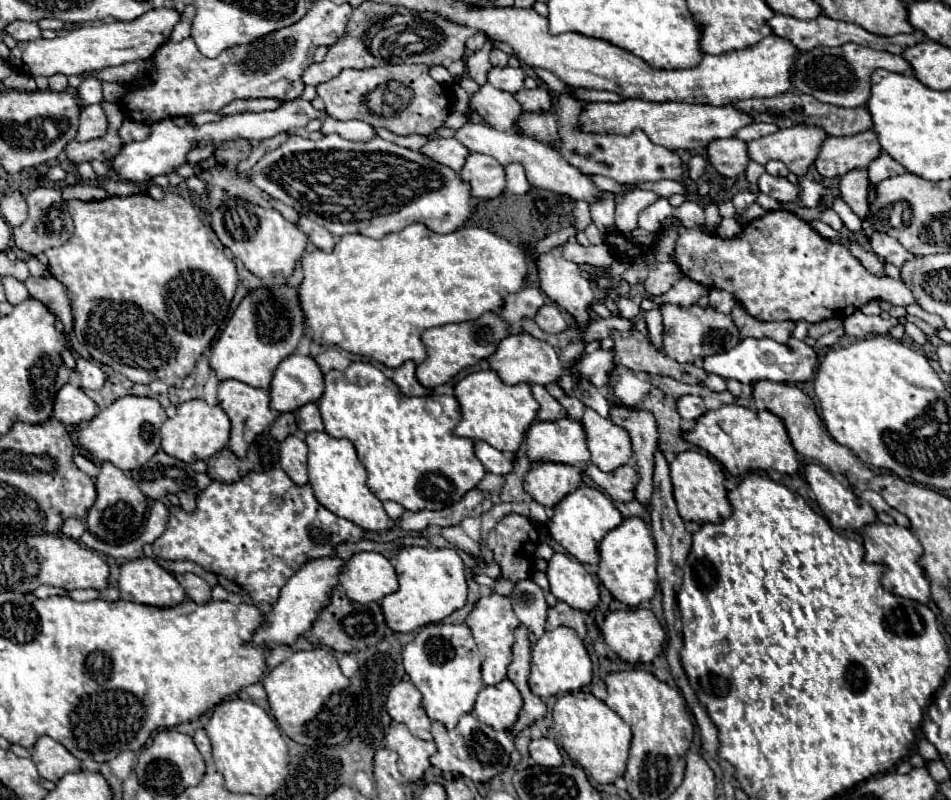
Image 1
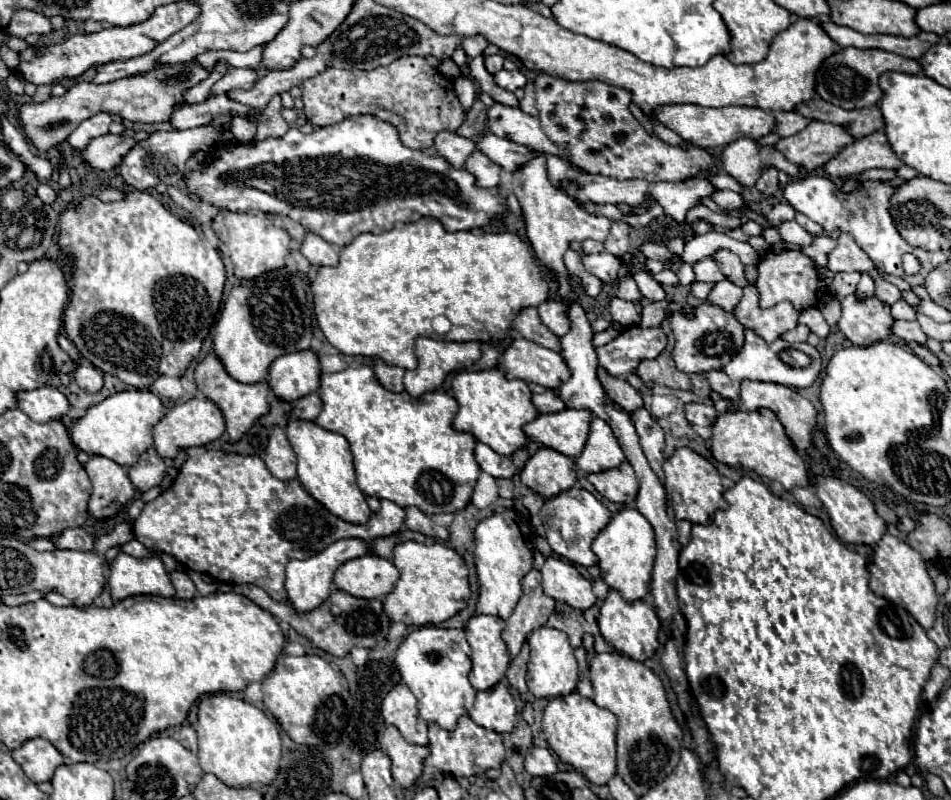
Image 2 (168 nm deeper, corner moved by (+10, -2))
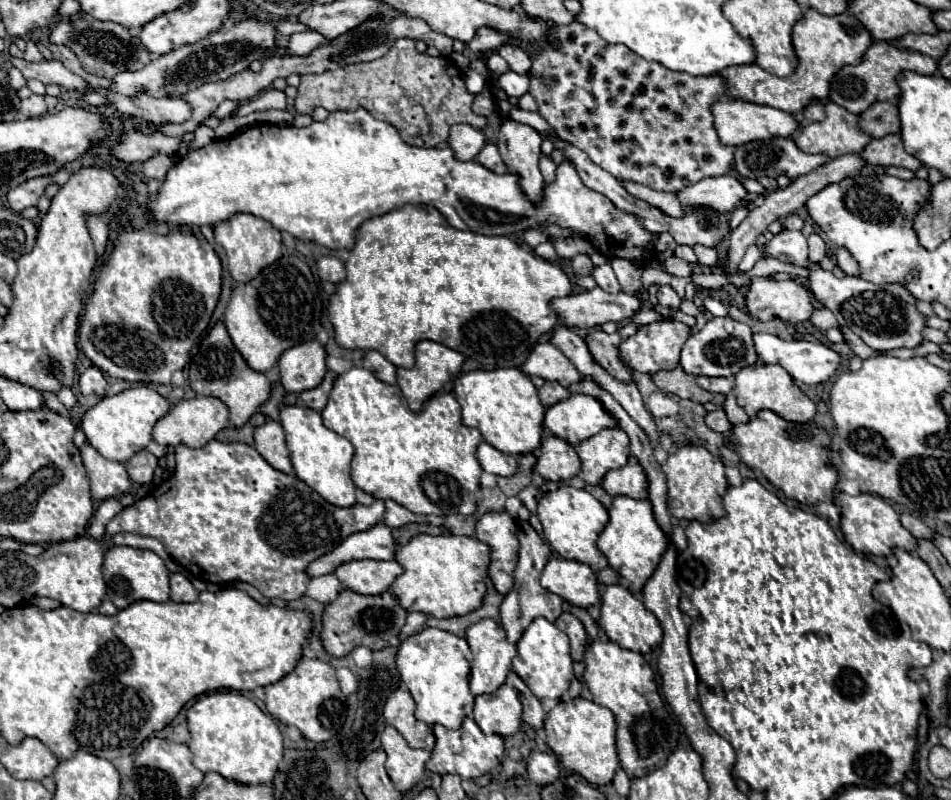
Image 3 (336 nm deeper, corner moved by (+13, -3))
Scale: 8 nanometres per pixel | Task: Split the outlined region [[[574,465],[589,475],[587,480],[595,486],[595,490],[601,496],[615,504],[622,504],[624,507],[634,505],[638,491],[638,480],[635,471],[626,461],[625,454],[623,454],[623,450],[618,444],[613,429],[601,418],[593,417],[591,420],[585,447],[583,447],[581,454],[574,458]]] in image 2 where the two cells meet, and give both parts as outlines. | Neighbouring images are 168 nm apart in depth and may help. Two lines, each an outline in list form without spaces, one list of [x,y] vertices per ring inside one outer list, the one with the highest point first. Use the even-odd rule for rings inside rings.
[[[593,417],[585,447],[581,454],[574,458],[574,465],[589,474],[617,468],[624,461],[625,454],[611,426],[601,418]]]
[[[628,461],[622,462],[617,468],[588,475],[587,480],[607,500],[615,504],[622,504],[624,507],[634,505],[638,491],[638,480]]]

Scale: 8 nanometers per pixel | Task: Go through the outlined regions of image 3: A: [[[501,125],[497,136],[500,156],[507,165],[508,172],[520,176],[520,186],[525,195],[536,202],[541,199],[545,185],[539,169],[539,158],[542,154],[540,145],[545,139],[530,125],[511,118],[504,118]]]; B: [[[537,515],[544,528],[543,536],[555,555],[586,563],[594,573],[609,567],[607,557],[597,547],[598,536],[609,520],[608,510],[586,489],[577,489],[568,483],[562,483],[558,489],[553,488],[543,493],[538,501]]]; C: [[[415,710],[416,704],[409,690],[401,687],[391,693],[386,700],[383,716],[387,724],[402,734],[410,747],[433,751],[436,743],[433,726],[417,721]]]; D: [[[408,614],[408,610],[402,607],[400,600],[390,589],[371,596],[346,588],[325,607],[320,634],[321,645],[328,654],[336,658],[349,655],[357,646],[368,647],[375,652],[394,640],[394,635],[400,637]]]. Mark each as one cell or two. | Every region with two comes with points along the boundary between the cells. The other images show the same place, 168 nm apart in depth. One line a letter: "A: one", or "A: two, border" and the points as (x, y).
A: one
B: one
C: one
D: one

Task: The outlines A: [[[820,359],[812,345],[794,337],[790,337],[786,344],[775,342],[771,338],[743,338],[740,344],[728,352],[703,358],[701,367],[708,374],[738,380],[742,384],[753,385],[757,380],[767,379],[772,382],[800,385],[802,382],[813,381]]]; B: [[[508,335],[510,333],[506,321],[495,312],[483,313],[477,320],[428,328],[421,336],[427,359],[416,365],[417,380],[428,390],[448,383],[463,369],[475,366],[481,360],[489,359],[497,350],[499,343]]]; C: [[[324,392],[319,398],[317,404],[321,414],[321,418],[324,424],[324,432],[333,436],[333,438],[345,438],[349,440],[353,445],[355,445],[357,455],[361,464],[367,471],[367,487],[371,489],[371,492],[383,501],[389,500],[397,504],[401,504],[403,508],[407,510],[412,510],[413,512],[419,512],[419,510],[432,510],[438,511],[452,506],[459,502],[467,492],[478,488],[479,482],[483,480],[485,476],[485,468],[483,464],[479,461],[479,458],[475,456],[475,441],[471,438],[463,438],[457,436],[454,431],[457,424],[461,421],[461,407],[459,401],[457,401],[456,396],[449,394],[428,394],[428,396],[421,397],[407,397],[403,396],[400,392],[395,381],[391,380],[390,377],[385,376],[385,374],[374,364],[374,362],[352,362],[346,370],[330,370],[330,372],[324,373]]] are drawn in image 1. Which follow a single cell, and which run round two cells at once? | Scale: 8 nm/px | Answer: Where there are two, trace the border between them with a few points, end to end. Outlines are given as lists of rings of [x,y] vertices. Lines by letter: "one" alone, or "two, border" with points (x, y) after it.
A: one
B: one
C: one

